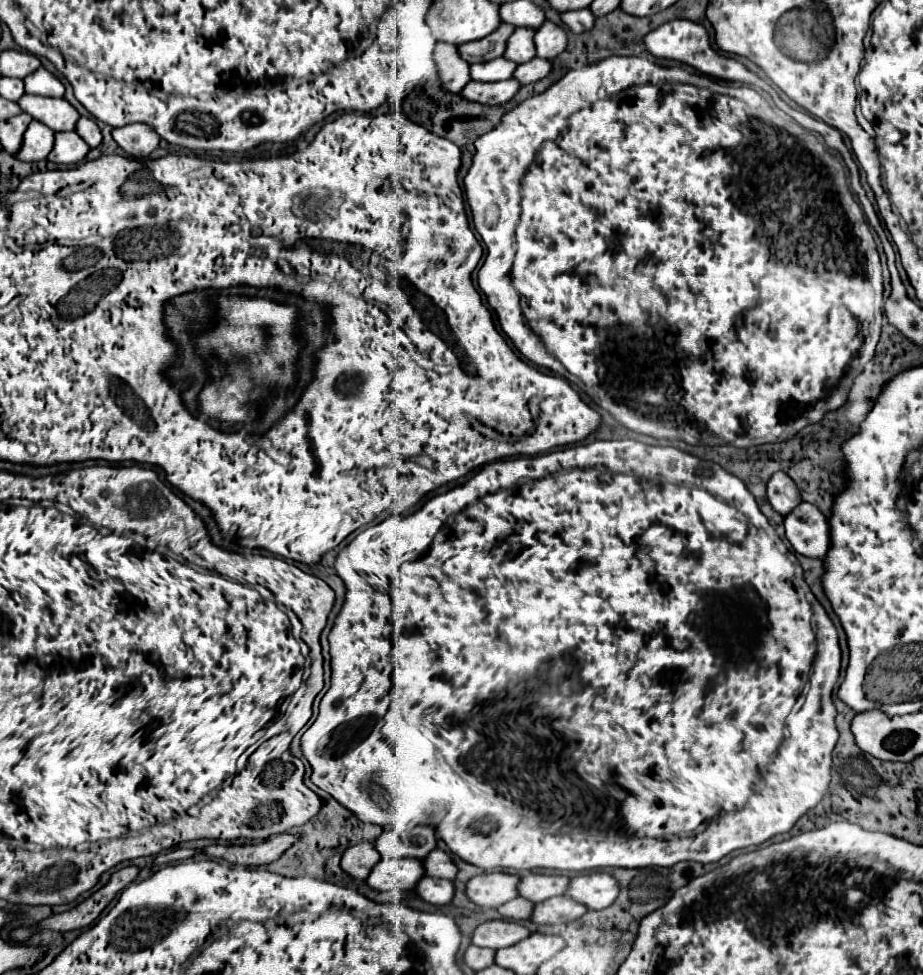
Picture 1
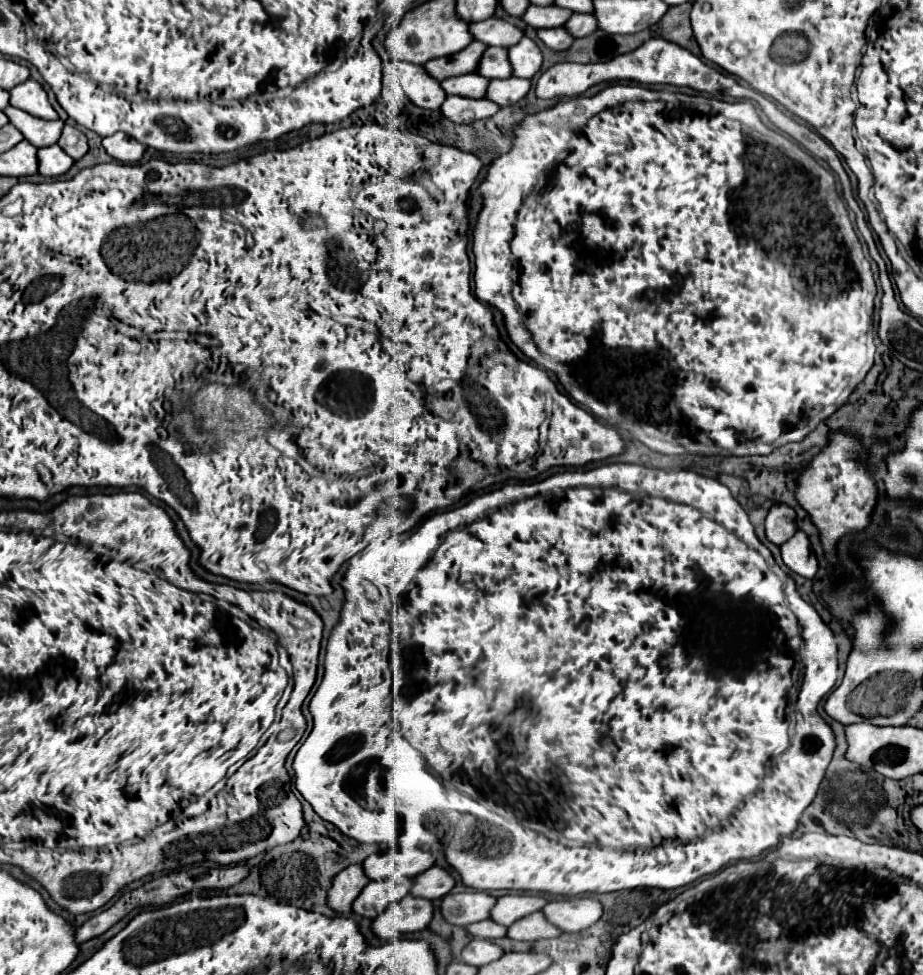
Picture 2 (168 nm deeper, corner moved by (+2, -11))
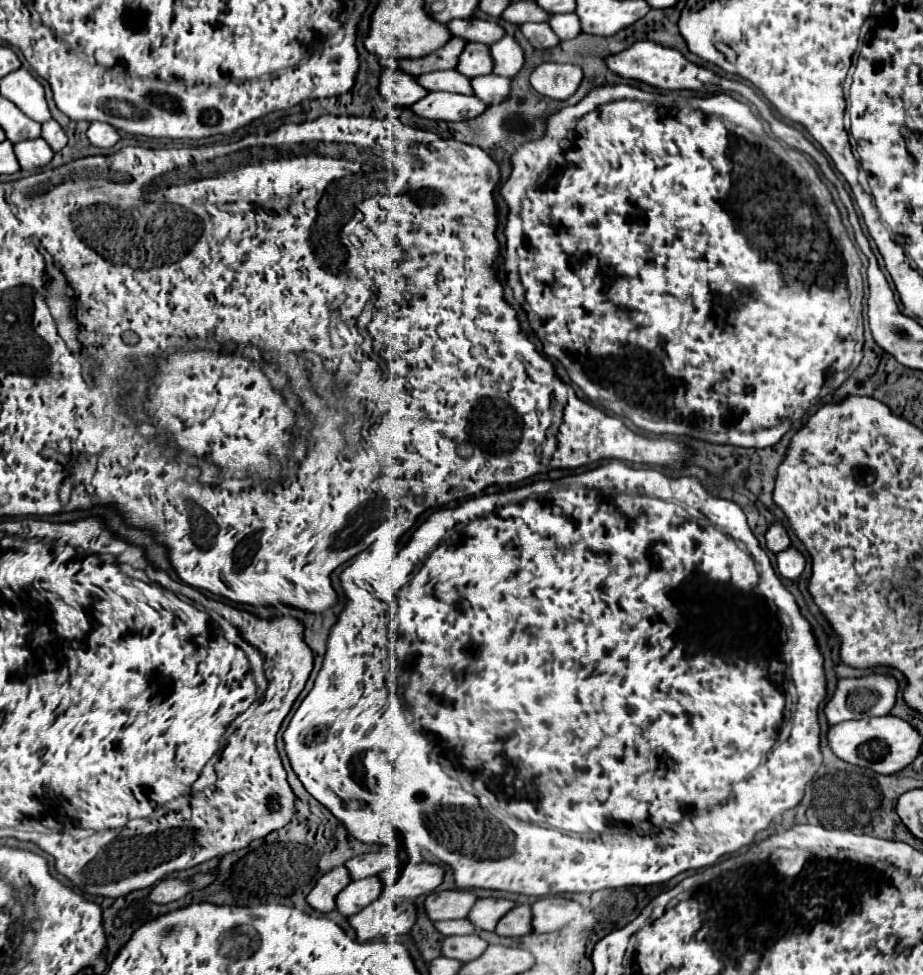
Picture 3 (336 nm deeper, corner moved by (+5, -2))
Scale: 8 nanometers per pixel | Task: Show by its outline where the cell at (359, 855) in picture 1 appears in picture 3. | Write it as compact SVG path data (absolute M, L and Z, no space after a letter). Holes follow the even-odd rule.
M342 865L342 867L336 867L332 871L328 871L326 875L322 875L322 879L318 879L316 887L308 893L306 901L316 909L316 911L322 911L322 913L330 913L336 909L336 895L350 883L350 873L348 869Z

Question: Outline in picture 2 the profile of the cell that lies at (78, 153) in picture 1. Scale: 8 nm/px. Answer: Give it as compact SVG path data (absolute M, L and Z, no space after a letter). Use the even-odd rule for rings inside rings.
M57 144L49 148L37 150L37 162L39 162L39 174L41 176L61 176L73 166L73 158L67 156Z

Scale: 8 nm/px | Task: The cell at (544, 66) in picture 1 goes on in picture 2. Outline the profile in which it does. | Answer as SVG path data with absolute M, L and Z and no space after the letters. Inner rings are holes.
M505 78L505 80L491 80L485 98L489 98L491 102L495 102L497 106L511 106L515 102L519 102L531 88L529 80L521 80L521 78Z

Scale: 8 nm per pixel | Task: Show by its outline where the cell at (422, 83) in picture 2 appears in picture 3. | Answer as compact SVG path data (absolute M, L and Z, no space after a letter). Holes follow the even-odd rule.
M382 67L380 93L392 105L410 107L418 99L426 97L428 91L418 83L418 79L414 79L414 75L406 75L404 71L398 71L398 67Z

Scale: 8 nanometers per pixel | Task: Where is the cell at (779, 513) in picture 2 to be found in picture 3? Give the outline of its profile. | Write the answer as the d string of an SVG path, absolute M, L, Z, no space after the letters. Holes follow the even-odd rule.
M774 521L768 531L766 531L766 545L770 551L778 553L782 549L786 549L790 545L790 537L788 537L788 529L784 523L780 521Z

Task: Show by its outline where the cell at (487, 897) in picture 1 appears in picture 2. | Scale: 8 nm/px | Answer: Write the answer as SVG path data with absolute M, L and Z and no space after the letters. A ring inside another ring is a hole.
M463 892L447 894L441 900L441 914L453 926L469 926L473 922L487 920L495 898L487 892Z

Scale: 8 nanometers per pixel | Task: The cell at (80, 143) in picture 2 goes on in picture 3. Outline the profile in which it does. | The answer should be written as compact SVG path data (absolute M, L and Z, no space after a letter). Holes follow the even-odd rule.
M54 119L42 123L42 139L46 139L48 145L50 145L54 151L64 149L66 143L68 143L68 137L66 137L64 129L62 129Z

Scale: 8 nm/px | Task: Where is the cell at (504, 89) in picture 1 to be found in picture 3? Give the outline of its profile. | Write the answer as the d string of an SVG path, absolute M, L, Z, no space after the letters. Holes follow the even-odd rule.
M430 91L424 99L412 105L412 111L426 119L442 119L442 121L464 121L474 119L484 113L486 103L476 97L446 93L446 91Z

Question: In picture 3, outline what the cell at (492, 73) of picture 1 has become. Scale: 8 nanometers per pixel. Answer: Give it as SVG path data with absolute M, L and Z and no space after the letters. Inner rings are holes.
M456 69L420 75L418 83L428 91L452 91L452 93L462 93L462 95L474 95L474 89L470 87L470 79L458 73Z

